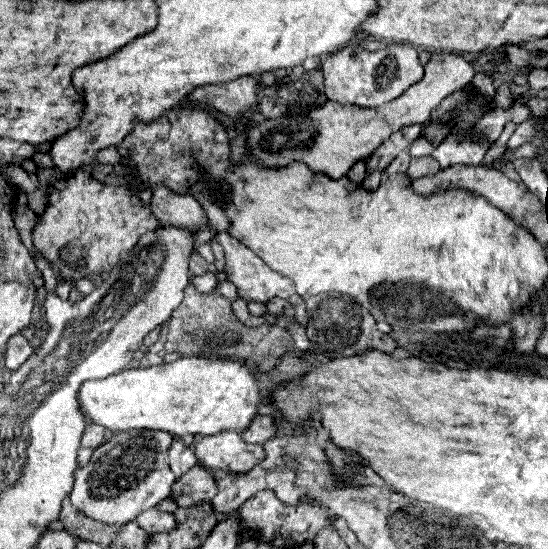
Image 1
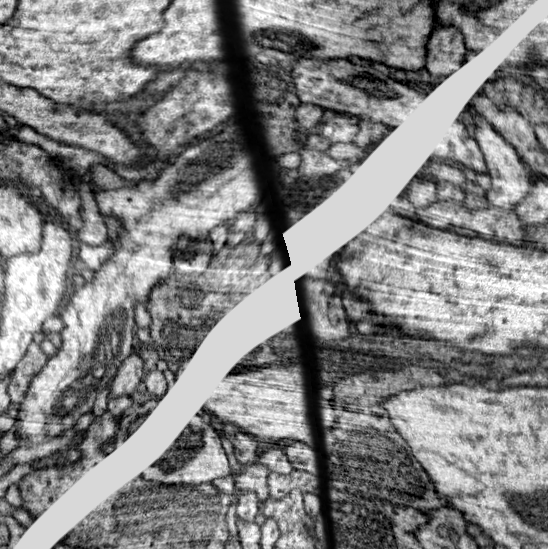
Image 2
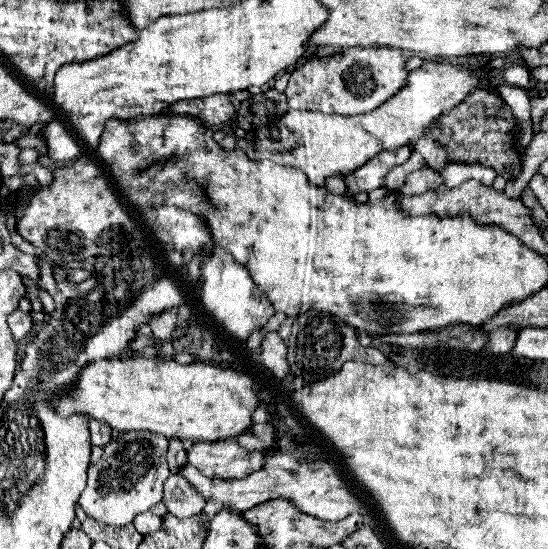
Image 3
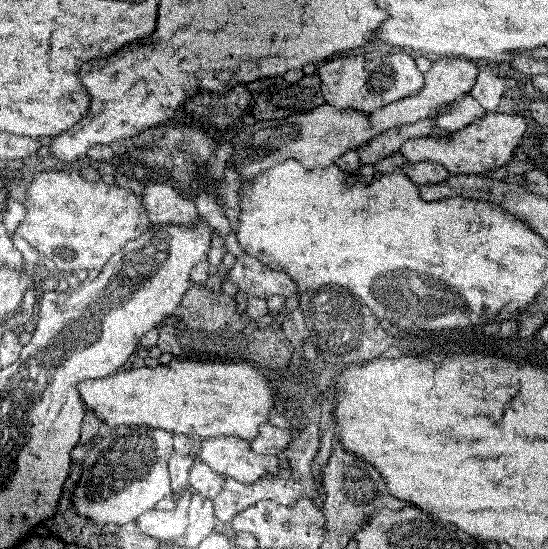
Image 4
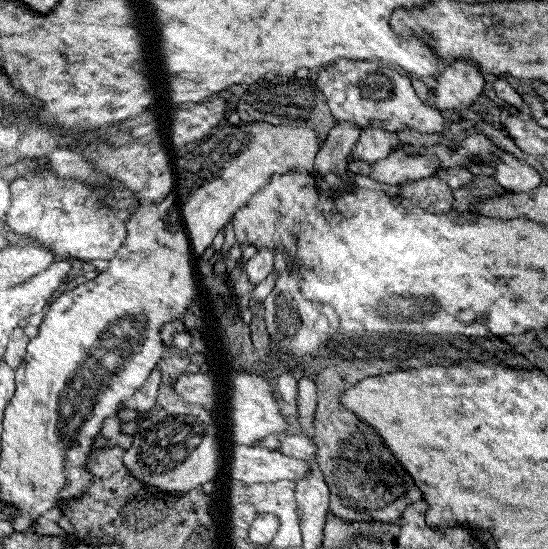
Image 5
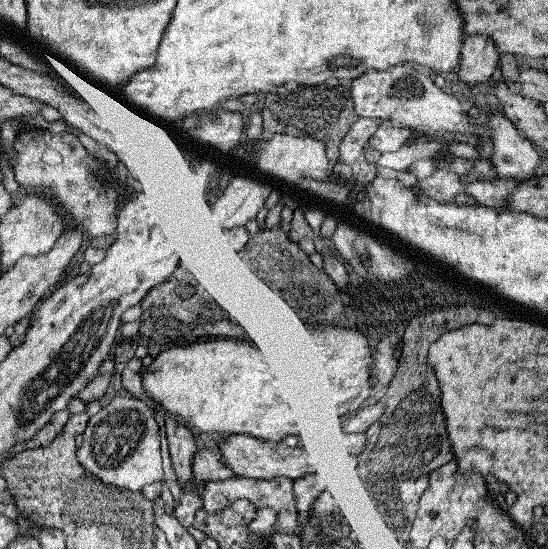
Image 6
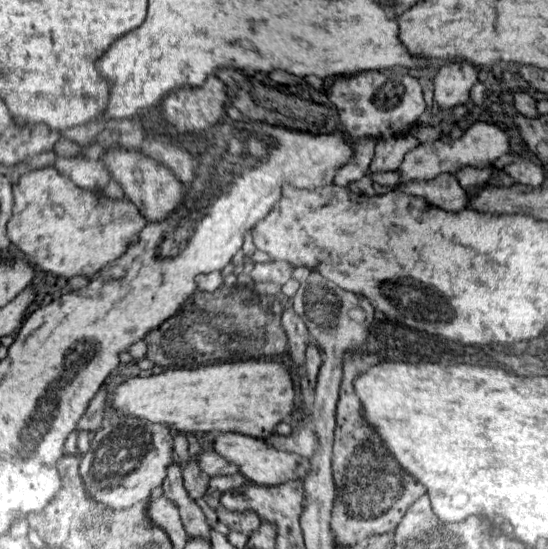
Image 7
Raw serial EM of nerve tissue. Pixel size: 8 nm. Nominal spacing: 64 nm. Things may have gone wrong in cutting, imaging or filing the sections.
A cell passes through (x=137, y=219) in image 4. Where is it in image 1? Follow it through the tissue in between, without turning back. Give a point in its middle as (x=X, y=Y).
(x=87, y=228)

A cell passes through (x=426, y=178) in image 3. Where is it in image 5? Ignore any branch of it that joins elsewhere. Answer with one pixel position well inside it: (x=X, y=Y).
(x=432, y=194)

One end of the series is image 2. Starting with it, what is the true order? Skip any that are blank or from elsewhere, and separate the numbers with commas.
2, 6, 5, 7, 4, 1, 3

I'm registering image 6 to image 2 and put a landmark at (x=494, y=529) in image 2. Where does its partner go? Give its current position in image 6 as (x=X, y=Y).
(x=506, y=468)

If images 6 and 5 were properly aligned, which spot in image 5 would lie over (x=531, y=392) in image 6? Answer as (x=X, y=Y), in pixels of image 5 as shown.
(x=497, y=436)

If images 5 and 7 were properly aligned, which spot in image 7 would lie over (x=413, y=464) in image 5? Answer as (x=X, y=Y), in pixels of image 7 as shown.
(x=421, y=458)

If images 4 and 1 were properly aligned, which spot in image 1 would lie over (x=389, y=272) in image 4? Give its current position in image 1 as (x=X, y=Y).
(x=389, y=279)

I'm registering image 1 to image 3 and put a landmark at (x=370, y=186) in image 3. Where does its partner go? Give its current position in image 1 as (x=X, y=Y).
(x=384, y=169)

